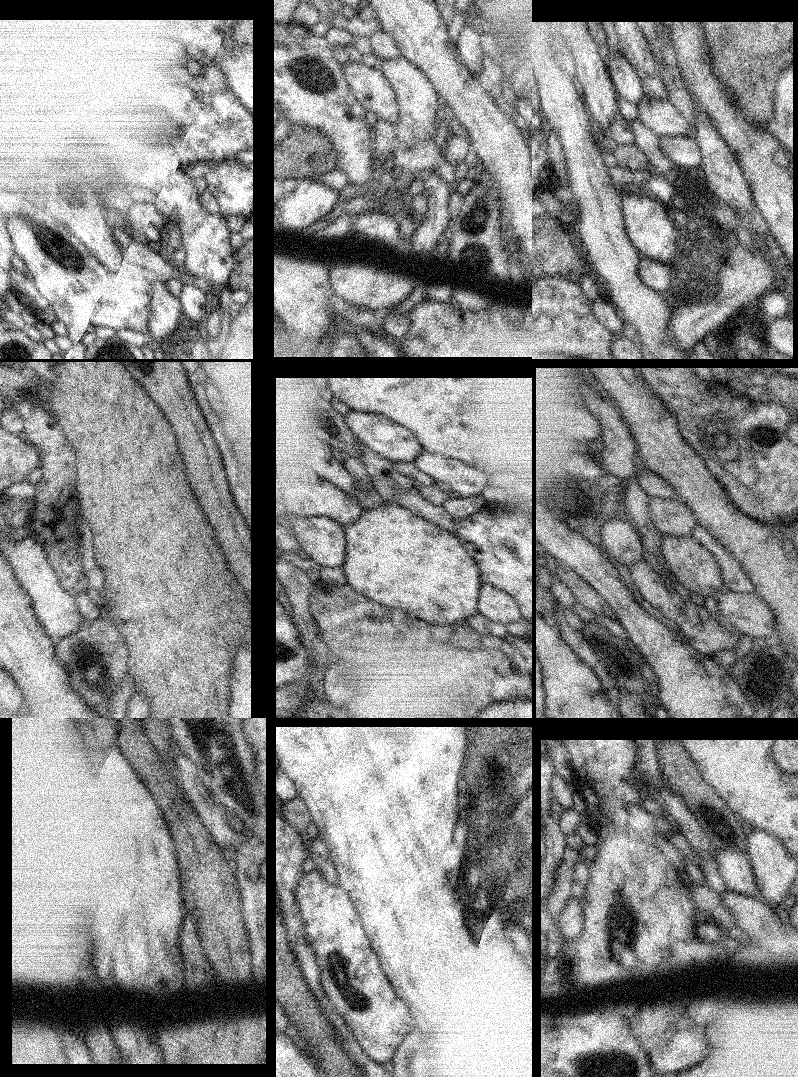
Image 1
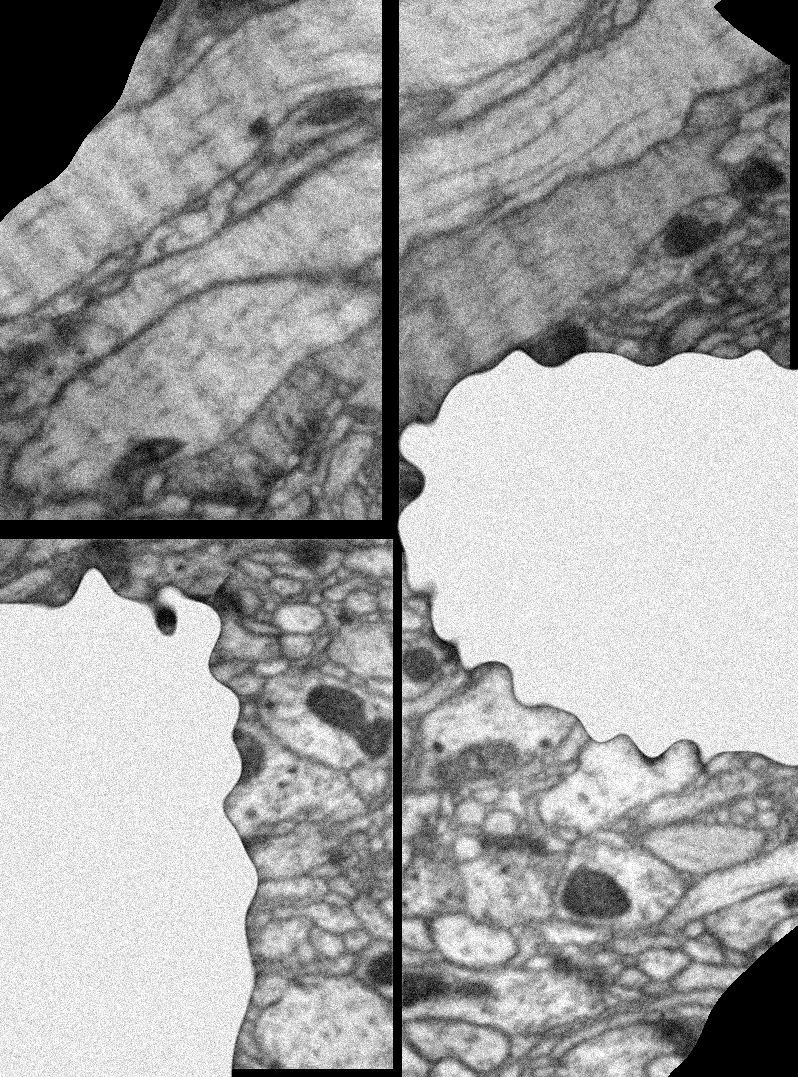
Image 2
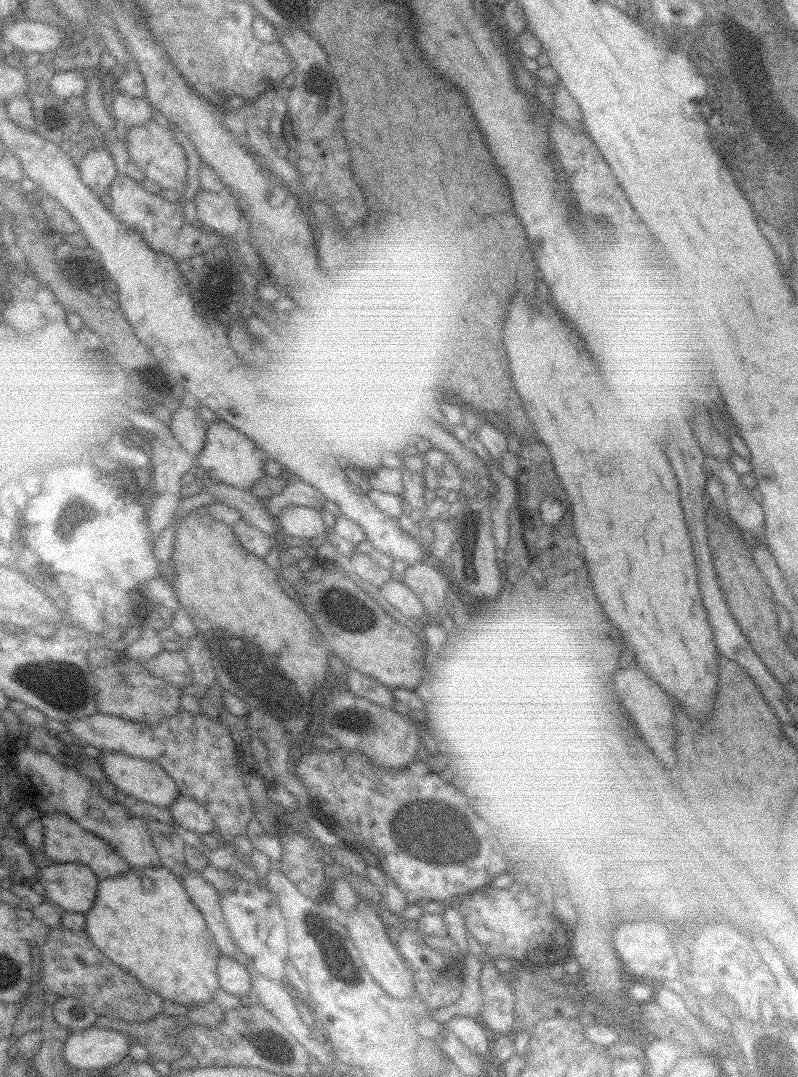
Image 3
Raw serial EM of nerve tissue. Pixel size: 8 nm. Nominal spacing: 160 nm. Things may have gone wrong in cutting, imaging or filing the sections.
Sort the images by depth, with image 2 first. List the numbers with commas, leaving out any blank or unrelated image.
2, 3, 1

